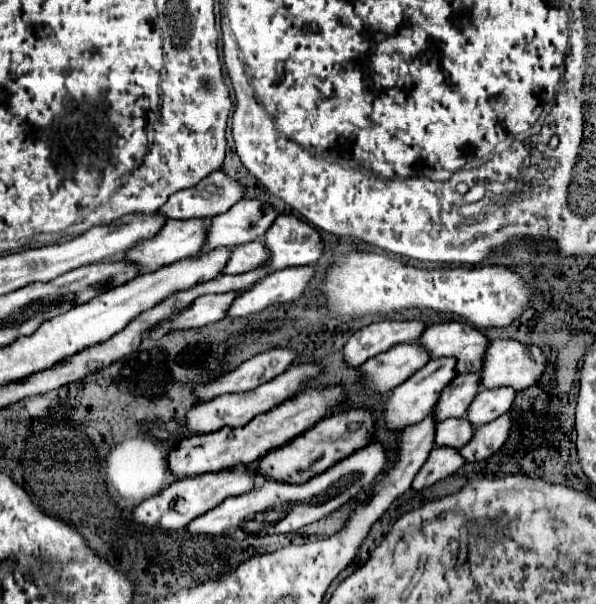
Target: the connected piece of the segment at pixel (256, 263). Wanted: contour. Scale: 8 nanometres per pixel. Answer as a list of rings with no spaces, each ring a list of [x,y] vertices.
[[[262,241],[236,245],[230,249],[230,259],[228,259],[222,273],[240,275],[240,273],[246,273],[246,271],[260,267],[266,261],[268,261],[268,253],[266,253],[266,247]]]

